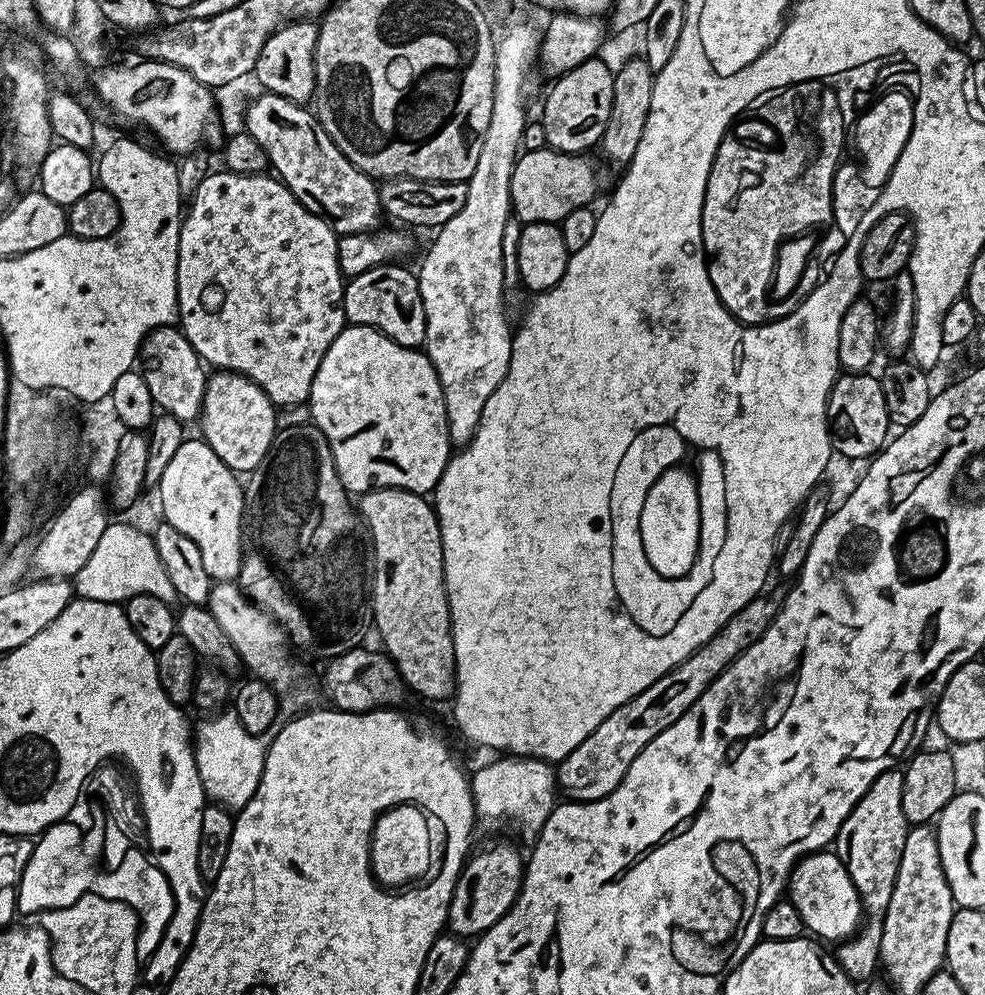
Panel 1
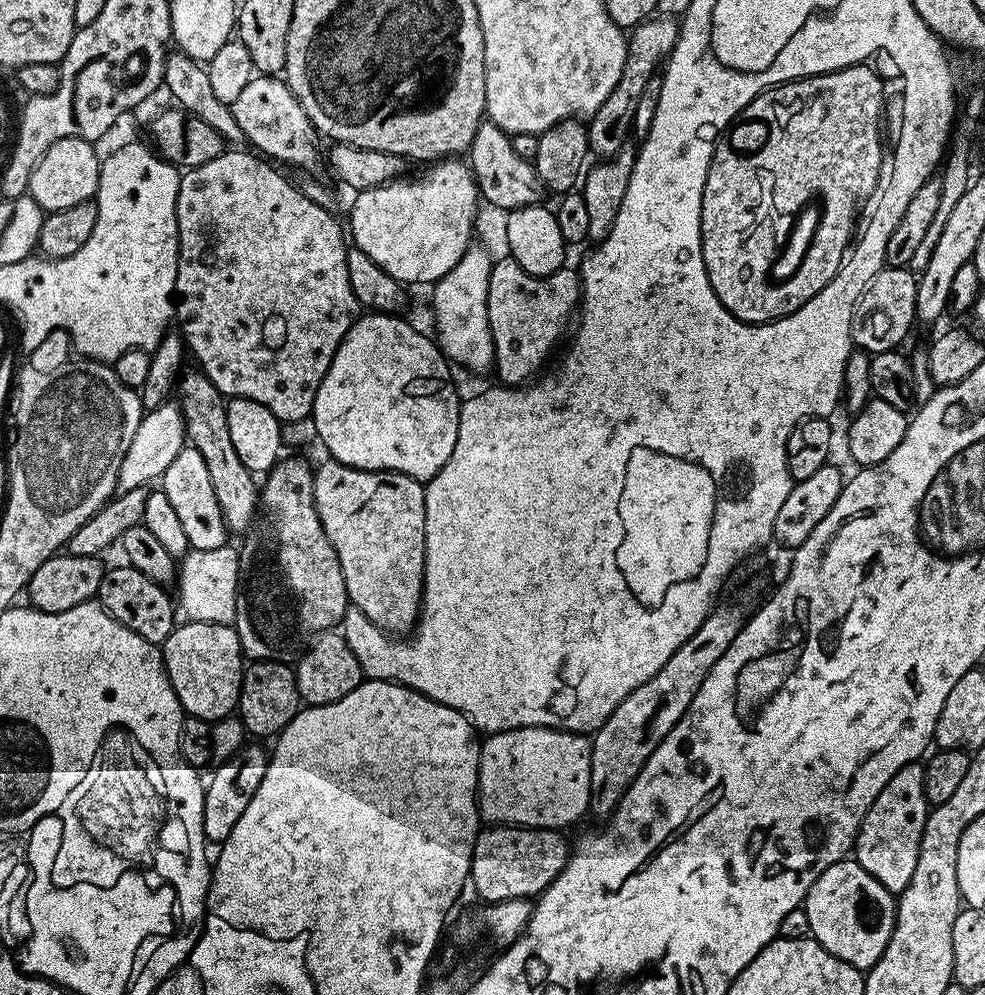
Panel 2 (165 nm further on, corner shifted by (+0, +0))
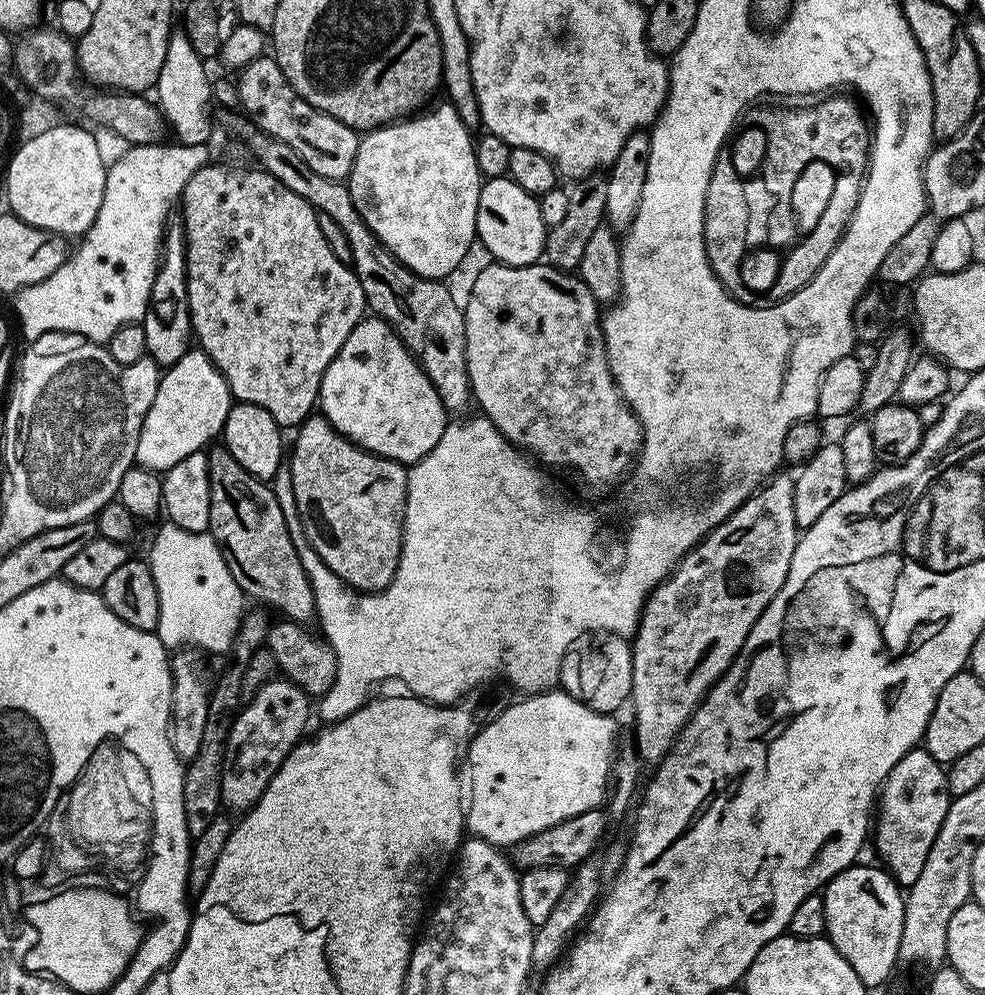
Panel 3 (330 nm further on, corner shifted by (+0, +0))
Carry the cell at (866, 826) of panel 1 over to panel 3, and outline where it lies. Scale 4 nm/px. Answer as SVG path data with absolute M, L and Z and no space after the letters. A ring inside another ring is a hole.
M923 746L910 749L898 766L890 770L878 793L874 840L876 836L876 848L884 859L883 867L891 872L897 884L911 886L918 882L918 874L922 874L922 866L926 866L926 854L930 854L930 846L934 846L934 838L938 838L938 830L942 830L946 810L953 799L948 790L945 765L938 763Z

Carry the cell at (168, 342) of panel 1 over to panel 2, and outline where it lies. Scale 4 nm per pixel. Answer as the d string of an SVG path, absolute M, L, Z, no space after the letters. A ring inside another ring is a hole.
M199 370L185 371L178 380L178 403L180 413L184 415L185 437L189 445L196 448L205 459L206 470L210 473L223 518L229 531L245 532L253 525L258 512L259 489L254 482L255 477L235 453L234 442L231 441L230 428L226 414L228 405L225 397L210 382L210 378Z

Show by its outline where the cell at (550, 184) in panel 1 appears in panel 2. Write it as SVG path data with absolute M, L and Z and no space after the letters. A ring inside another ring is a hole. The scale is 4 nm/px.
M482 122L474 134L474 142L466 153L467 163L476 179L476 186L483 202L494 203L507 210L539 204L546 196L543 182L538 178L536 165L514 154L512 136L503 132L497 124Z

